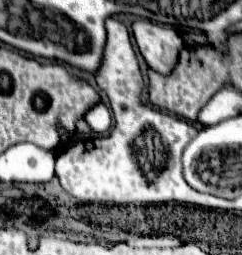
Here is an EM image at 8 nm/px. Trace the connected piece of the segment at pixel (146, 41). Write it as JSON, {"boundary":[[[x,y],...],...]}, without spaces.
{"boundary":[[[145,19],[133,21],[133,37],[147,65],[159,73],[169,73],[179,59],[183,39],[175,29],[155,25]]]}

